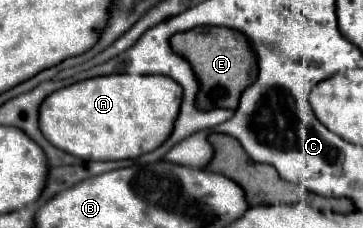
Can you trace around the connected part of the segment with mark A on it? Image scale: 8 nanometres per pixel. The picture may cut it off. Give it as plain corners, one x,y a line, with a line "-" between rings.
109,74
49,94
39,108
39,126
53,146
81,160
137,160
169,138
179,108
181,86
169,76

